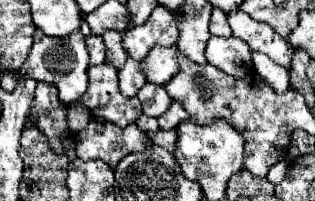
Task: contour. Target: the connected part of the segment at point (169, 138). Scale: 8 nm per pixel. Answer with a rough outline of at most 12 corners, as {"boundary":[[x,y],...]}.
{"boundary":[[177,129],[147,133],[155,145],[167,151],[175,149]]}

